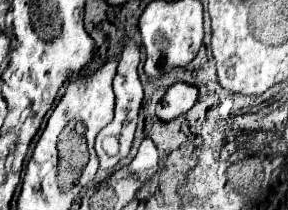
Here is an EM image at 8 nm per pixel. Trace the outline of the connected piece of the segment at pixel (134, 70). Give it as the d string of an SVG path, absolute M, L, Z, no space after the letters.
M130 40L122 50L118 72L116 72L116 78L114 78L114 94L116 94L114 120L98 134L96 146L94 146L96 152L98 152L98 158L100 158L100 168L102 170L114 168L130 152L136 122L138 122L138 110L140 110L140 104L142 104L142 82L138 78L138 66L140 66L140 44Z

